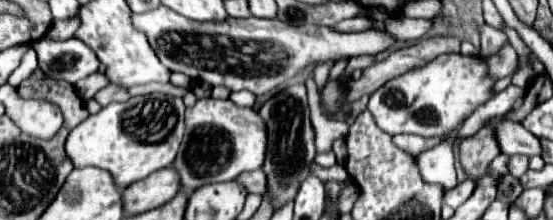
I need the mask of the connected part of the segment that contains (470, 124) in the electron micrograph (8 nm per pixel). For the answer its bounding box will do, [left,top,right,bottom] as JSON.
[459,84,525,138]

